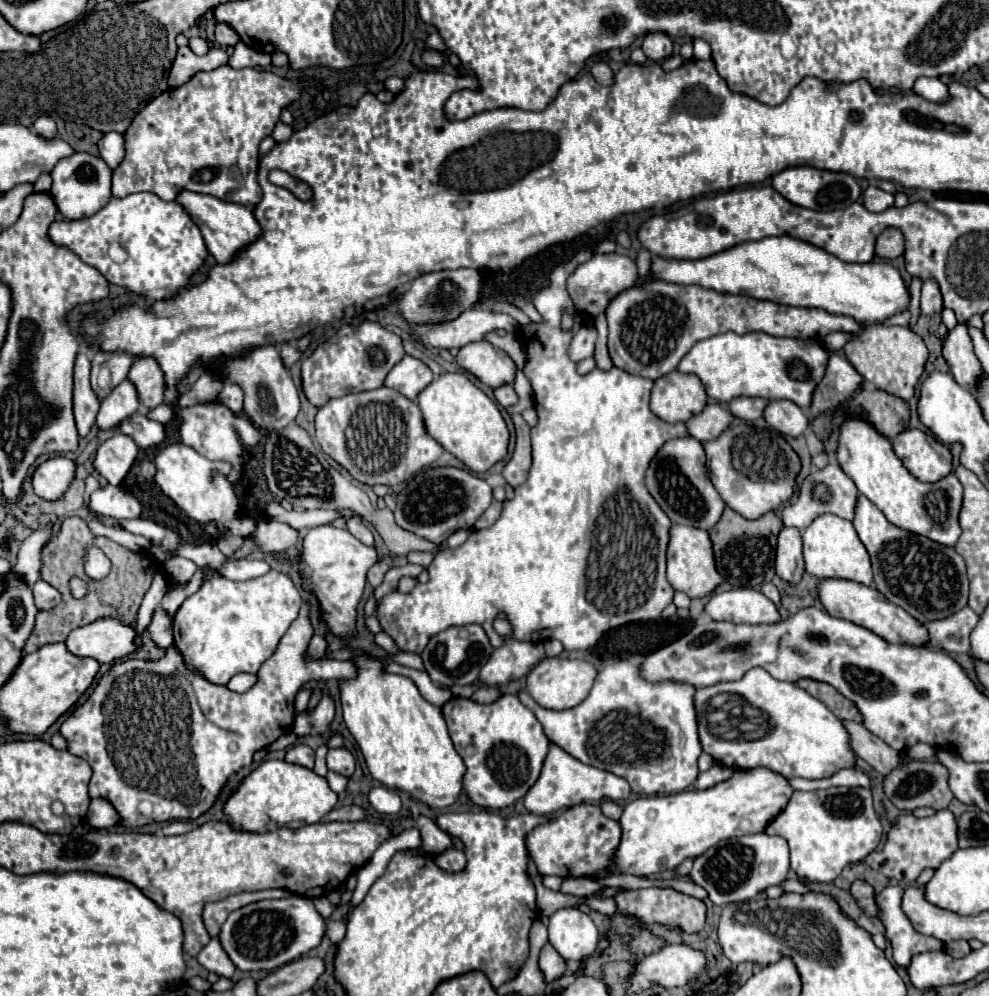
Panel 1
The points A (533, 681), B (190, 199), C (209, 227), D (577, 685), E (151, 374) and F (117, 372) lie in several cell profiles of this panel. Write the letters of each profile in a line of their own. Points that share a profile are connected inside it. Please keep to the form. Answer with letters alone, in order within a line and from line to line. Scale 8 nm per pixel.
A D
B C
E
F

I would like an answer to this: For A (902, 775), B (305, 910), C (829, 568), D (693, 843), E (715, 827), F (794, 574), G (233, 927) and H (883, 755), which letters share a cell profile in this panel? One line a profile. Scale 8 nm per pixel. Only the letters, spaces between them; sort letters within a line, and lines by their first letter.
A
B G
C
D E
F
H

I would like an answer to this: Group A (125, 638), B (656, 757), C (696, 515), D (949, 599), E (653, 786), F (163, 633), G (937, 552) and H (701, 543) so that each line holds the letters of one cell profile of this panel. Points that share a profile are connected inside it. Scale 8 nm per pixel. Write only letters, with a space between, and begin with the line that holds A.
A
B E
C
D G
F
H

